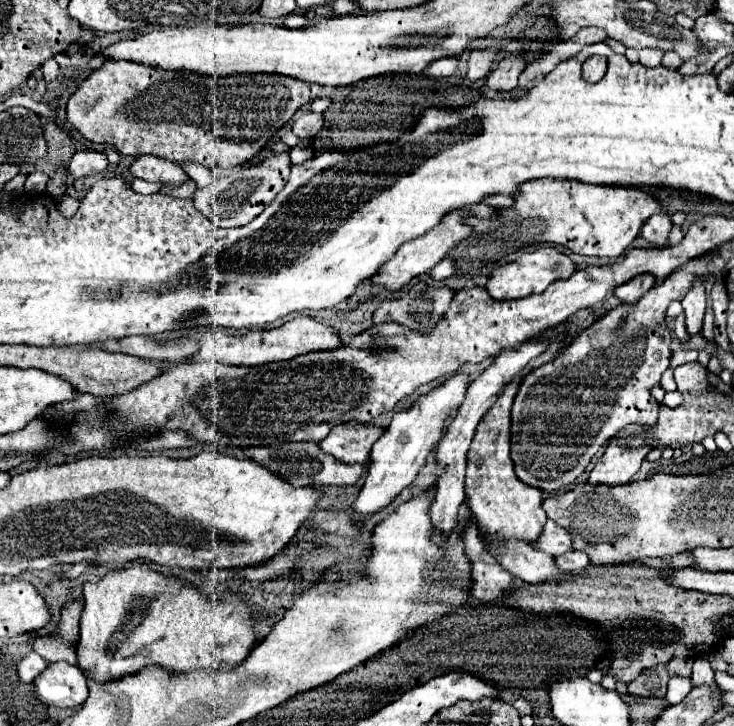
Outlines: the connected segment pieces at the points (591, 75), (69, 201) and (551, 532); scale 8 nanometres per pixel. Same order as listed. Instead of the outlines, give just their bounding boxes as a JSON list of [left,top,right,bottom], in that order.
[[583,56,607,82],[59,196,79,218],[533,520,573,556]]

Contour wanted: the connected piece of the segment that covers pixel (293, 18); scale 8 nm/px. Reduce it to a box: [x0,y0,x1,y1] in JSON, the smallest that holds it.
[285,13,313,28]

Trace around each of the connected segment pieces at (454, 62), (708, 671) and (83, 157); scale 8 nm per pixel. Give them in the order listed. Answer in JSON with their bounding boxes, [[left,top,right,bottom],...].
[[427,54,459,78],[691,656,717,688],[69,152,109,180]]

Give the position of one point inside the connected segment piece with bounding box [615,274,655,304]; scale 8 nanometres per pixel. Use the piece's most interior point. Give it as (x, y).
(631, 292)

